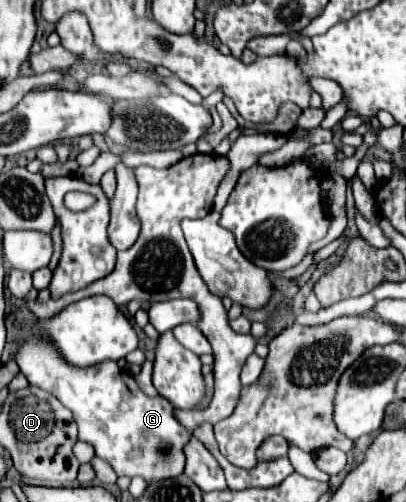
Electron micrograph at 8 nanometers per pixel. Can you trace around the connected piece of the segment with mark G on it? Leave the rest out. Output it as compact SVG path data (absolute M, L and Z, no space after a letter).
M29 329L25 331L25 341L17 353L17 365L21 373L27 377L29 385L35 385L55 395L73 413L73 419L79 427L79 441L91 443L95 449L95 455L107 461L119 477L123 475L143 477L147 483L153 483L153 481L171 479L183 473L183 467L185 467L183 447L189 443L191 433L177 421L173 405L167 399L163 399L161 395L157 397L145 395L135 383L135 379L125 375L115 361L105 361L87 369L75 369L67 365L43 337L39 337L37 333Z

